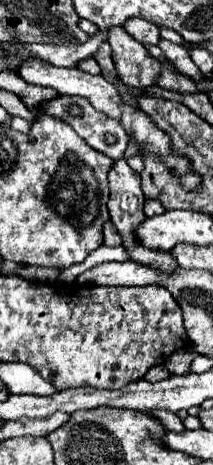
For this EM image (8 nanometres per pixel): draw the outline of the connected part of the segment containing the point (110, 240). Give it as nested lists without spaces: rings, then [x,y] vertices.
[[[107,224],[107,226],[103,228],[103,232],[105,232],[105,242],[103,242],[105,246],[121,246],[121,244],[123,244],[123,242],[121,242],[121,236],[119,236],[119,232],[115,230],[113,224],[111,224],[111,226]]]

